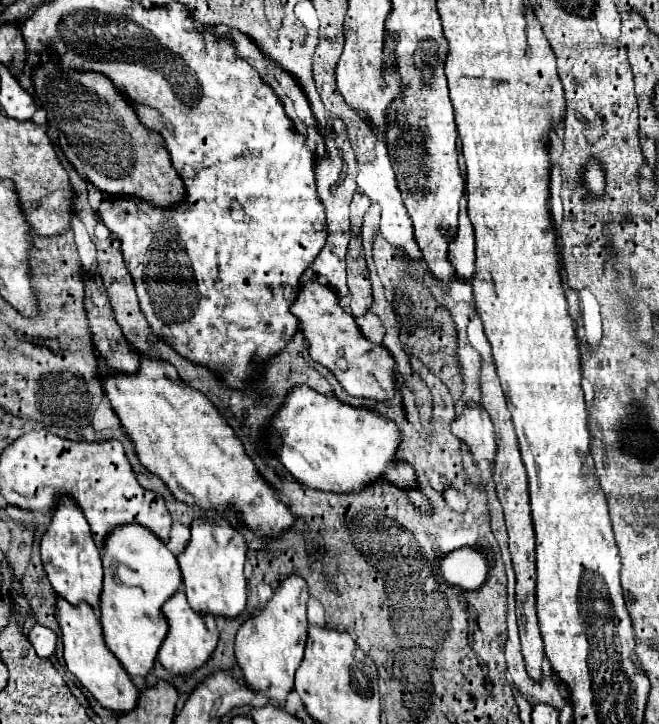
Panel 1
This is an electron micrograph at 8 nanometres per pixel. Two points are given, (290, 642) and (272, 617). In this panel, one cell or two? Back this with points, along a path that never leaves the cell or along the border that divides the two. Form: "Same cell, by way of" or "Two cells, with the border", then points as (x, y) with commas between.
Same cell, by way of (274, 635)

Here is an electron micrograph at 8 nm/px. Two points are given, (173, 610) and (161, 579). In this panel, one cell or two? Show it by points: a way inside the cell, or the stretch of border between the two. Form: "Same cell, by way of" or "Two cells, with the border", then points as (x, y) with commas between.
Two cells, with the border (157, 660), (158, 651), (168, 634), (168, 622), (162, 613), (162, 607), (170, 597), (173, 597), (182, 588)

